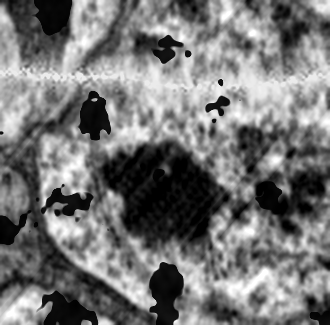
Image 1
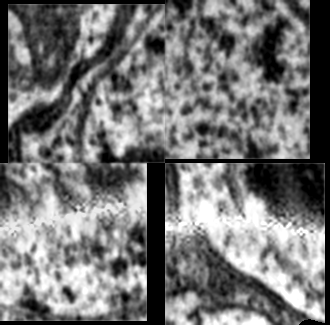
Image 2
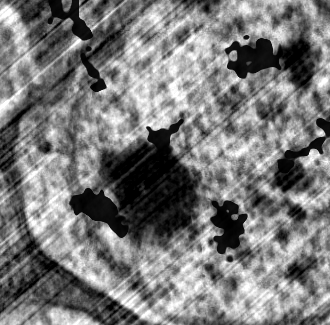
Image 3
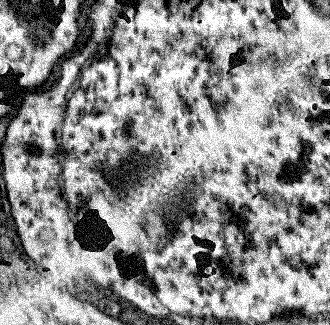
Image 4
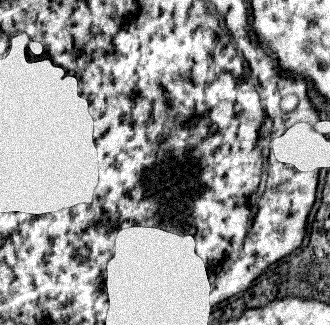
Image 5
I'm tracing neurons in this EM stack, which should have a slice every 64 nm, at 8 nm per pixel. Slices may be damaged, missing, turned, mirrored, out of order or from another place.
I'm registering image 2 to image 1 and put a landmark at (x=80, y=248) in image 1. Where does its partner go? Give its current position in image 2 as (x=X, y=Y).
(x=236, y=244)

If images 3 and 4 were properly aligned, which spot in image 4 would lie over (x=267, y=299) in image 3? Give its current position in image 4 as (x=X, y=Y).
(x=275, y=293)

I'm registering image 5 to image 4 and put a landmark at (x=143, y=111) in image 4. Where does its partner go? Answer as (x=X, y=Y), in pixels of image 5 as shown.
(x=178, y=105)

